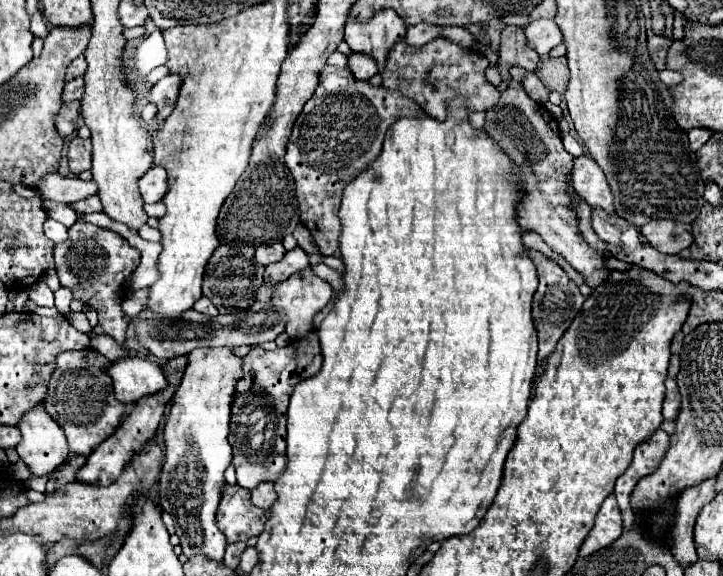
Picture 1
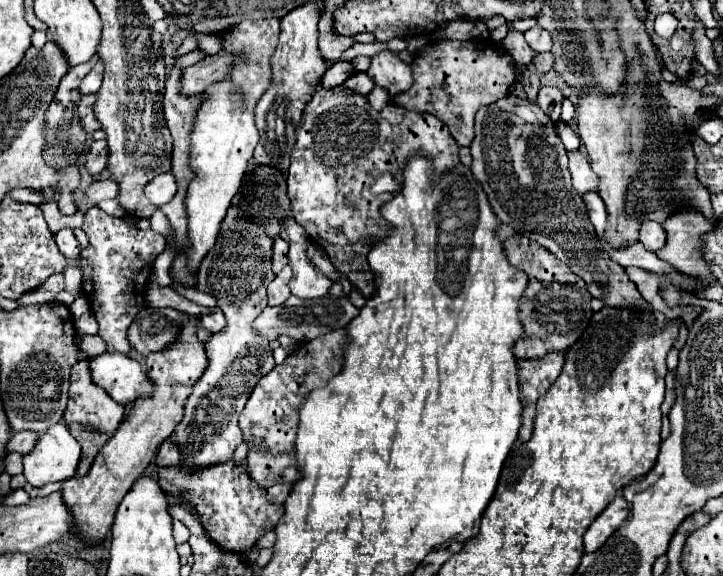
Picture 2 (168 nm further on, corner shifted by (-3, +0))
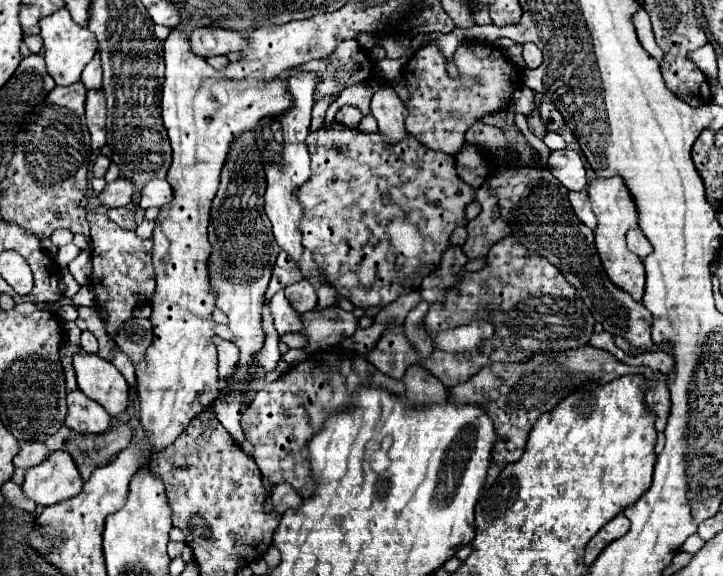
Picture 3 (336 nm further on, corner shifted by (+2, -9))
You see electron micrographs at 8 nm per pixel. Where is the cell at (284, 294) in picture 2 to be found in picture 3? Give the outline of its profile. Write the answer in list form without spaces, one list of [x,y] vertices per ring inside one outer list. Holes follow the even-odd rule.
[[[283,291],[275,293],[275,297],[271,297],[267,301],[267,305],[269,305],[269,311],[273,315],[273,325],[275,325],[277,333],[297,333],[297,331],[301,331],[299,313],[295,309],[291,309]]]

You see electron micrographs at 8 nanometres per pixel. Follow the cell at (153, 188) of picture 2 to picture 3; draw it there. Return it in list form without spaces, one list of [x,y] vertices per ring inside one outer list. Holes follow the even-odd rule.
[[[153,179],[149,181],[143,191],[141,191],[141,207],[149,209],[149,207],[163,207],[173,199],[173,191],[171,185],[167,181],[161,179]]]

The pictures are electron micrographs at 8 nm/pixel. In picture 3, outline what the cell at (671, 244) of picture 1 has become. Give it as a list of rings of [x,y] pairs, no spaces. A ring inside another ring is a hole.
[[[631,229],[631,231],[627,233],[627,247],[629,247],[635,255],[639,255],[641,259],[645,259],[649,253],[653,253],[651,243],[649,243],[649,239],[643,235],[641,229]]]

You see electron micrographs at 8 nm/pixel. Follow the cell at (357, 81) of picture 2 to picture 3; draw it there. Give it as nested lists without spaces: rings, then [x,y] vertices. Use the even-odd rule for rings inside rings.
[[[343,105],[343,107],[339,109],[339,113],[337,113],[337,123],[343,123],[343,125],[347,125],[347,127],[357,127],[359,121],[361,121],[361,117],[363,117],[363,113],[361,113],[357,107],[353,107],[353,105]]]

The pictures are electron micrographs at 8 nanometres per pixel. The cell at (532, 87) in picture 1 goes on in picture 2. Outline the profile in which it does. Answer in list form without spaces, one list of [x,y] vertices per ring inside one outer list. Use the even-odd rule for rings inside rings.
[[[542,86],[540,92],[538,92],[538,106],[554,120],[558,122],[560,118],[560,106],[562,106],[562,92],[558,88],[552,88],[552,86]]]

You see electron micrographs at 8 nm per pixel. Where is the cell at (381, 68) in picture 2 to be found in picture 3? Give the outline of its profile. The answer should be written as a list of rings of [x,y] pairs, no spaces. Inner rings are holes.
[[[383,85],[375,91],[375,95],[371,99],[371,113],[379,123],[379,133],[383,133],[387,137],[387,141],[397,143],[397,141],[401,141],[403,135],[407,135],[405,125],[403,125],[403,121],[407,117],[407,107],[399,99],[399,95],[395,93],[393,87]]]

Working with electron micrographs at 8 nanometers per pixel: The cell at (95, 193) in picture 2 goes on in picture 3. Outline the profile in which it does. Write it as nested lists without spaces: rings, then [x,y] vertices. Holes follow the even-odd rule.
[[[115,179],[113,183],[107,183],[107,187],[97,195],[101,205],[107,207],[125,207],[131,201],[131,195],[135,193],[135,185],[125,179]]]

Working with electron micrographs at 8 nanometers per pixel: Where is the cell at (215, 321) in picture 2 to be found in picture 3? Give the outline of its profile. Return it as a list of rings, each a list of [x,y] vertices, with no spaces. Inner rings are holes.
[[[213,337],[213,345],[219,353],[219,379],[227,379],[235,371],[235,365],[239,361],[239,349],[231,341],[225,341],[221,337]]]

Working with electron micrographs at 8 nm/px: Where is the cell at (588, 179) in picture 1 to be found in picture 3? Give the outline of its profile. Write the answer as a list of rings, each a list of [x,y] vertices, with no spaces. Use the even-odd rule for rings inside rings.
[[[573,149],[551,151],[549,167],[561,185],[565,185],[569,191],[583,191],[587,187],[585,163]]]

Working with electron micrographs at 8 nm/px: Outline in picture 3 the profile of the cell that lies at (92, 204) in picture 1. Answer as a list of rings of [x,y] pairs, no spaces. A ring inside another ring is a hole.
[[[125,205],[125,207],[117,207],[117,209],[109,209],[107,217],[111,221],[115,221],[119,227],[123,229],[135,229],[141,221],[143,221],[143,209],[139,205]]]

